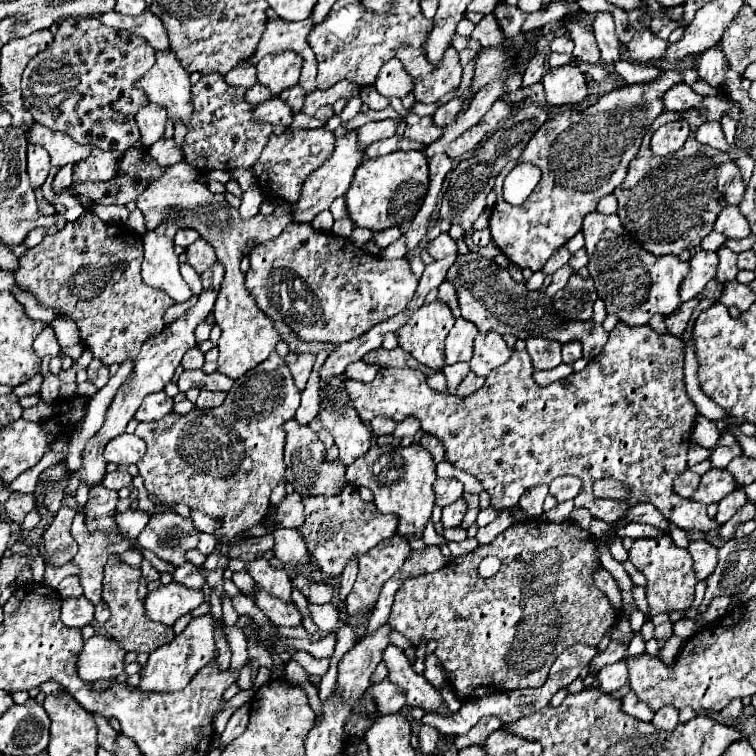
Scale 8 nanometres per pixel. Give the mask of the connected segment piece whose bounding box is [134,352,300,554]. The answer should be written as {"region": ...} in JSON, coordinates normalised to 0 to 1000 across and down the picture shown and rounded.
{"region":[[[360,466],[347,481],[325,492],[325,497],[310,503],[310,511],[304,513],[296,534],[291,534],[288,540],[257,540],[254,545],[238,550],[233,545],[225,545],[212,556],[183,558],[177,574],[196,590],[190,606],[183,611],[193,648],[204,653],[214,667],[246,667],[278,685],[288,685],[291,698],[283,704],[283,709],[288,712],[286,728],[291,733],[302,733],[307,722],[315,722],[323,714],[336,714],[323,712],[323,706],[352,688],[357,675],[357,651],[370,635],[376,635],[373,593],[378,574],[373,563],[378,556],[389,553],[394,537],[397,519],[394,513],[389,513],[384,489],[376,476],[365,466]]]}

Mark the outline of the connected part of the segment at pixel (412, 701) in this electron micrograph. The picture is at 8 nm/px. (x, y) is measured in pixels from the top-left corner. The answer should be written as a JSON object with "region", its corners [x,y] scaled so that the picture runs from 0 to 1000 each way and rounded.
{"region":[[[516,852],[505,865],[505,876],[513,884],[513,899],[519,899],[537,918],[540,934],[556,934],[566,942],[577,942],[587,947],[595,944],[595,939],[587,937],[579,913],[561,894],[553,894],[548,889],[545,878],[540,876],[540,870],[529,857]]]}

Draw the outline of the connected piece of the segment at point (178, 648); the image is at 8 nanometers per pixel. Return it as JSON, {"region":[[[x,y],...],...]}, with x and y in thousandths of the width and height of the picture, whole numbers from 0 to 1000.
{"region":[[[278,812],[254,817],[254,823],[243,831],[238,841],[233,841],[225,852],[206,857],[198,862],[196,876],[185,886],[185,905],[183,913],[188,915],[235,915],[241,913],[251,897],[275,878],[275,873],[288,868],[288,857],[283,852],[283,828],[286,823],[280,820]]]}

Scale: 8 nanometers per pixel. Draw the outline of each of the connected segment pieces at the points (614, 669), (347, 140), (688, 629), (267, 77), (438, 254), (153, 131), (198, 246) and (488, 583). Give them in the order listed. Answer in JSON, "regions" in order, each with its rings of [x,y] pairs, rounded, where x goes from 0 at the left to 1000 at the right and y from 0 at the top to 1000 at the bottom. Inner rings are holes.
{"regions":[[[[823,873],[815,878],[799,881],[791,889],[791,913],[799,918],[817,915],[828,902],[831,902],[831,886],[828,886],[828,878]]],[[[460,172],[452,183],[444,185],[442,201],[437,204],[437,209],[431,212],[431,217],[426,217],[423,222],[418,222],[402,241],[399,246],[399,259],[392,270],[386,270],[386,280],[389,280],[389,291],[392,294],[410,294],[418,283],[423,283],[426,278],[434,278],[437,270],[442,267],[442,262],[455,259],[466,243],[468,228],[476,220],[481,209],[481,198],[474,190],[474,172]]],[[[905,817],[905,820],[897,820],[897,823],[892,825],[892,839],[894,839],[894,841],[899,841],[902,847],[907,847],[907,844],[913,844],[913,841],[915,841],[918,831],[921,831],[918,820]]],[[[368,69],[349,74],[341,85],[341,108],[354,114],[360,127],[370,127],[373,119],[386,116],[394,111],[397,93],[399,93],[399,74],[392,69]]],[[[585,307],[579,315],[574,315],[569,323],[566,323],[566,336],[574,341],[574,344],[582,344],[593,336],[603,336],[606,333],[606,325],[603,320],[595,315],[593,307]]],[[[196,138],[193,143],[188,143],[180,151],[180,161],[185,169],[185,188],[190,196],[198,196],[198,190],[204,190],[206,185],[214,183],[217,177],[217,167],[220,167],[220,148],[214,148],[214,143],[209,143],[206,138]]],[[[262,317],[257,320],[254,325],[246,328],[246,341],[249,341],[249,349],[265,362],[267,357],[278,354],[283,347],[286,347],[286,336],[283,336],[283,328],[278,328],[278,323],[272,323],[272,317]]],[[[709,685],[680,693],[656,709],[648,720],[632,722],[616,735],[601,738],[574,759],[540,765],[524,783],[513,825],[534,839],[548,857],[558,849],[577,849],[577,870],[590,886],[590,902],[601,910],[606,926],[627,926],[643,918],[672,915],[683,910],[712,910],[722,902],[725,886],[738,865],[759,852],[791,854],[802,831],[815,823],[815,810],[799,783],[783,772],[786,709],[759,690],[730,693]],[[643,735],[661,738],[661,757],[651,765],[632,762],[632,746]]]]}

